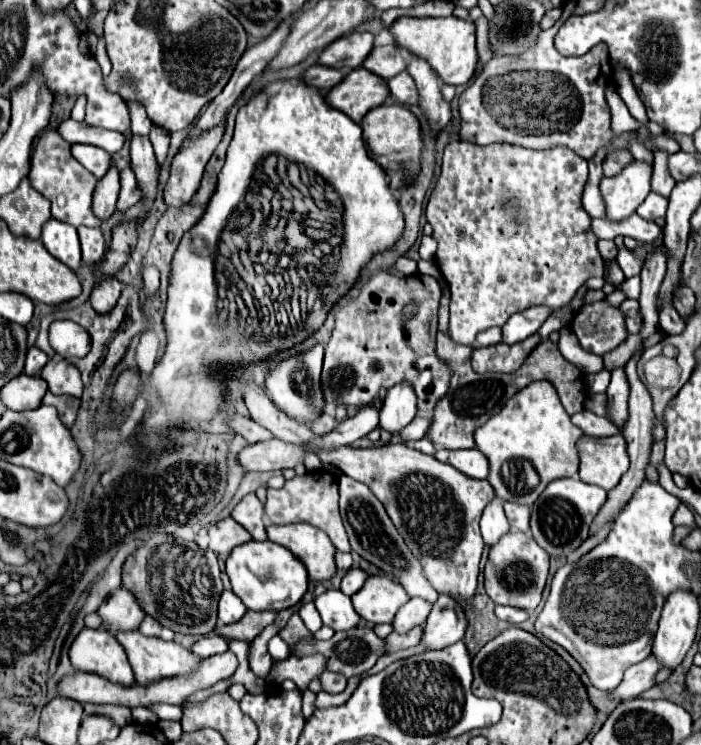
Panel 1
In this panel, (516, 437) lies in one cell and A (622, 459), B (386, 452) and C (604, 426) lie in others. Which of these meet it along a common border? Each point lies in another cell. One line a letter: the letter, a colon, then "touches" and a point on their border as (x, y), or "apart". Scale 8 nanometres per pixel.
A: touches (578, 453)
B: touches (491, 487)
C: touches (576, 425)

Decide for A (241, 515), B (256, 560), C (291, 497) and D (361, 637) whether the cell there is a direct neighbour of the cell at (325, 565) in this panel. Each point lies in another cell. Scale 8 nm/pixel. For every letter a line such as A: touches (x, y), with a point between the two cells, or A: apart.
A: touches (265, 531)
B: touches (294, 555)
C: touches (312, 525)
D: apart

